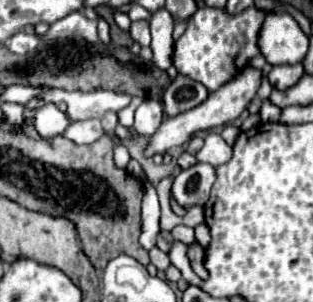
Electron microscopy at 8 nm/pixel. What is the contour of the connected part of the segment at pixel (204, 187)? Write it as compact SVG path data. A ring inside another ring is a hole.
M193 165L175 177L173 197L185 209L193 205L205 205L215 179L217 169L213 165Z

